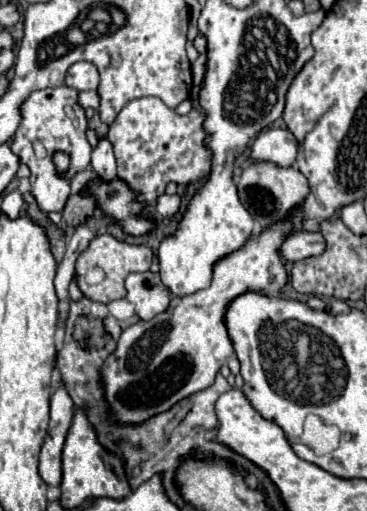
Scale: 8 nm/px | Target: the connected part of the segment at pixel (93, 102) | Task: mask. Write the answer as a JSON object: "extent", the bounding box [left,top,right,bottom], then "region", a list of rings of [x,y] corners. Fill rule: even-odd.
{"extent":[78,90,100,110],"region":[[[94,90],[82,92],[82,94],[78,96],[78,100],[80,100],[80,106],[82,106],[82,108],[94,108],[94,110],[98,110],[98,100],[100,100],[98,92],[94,92]]]}

